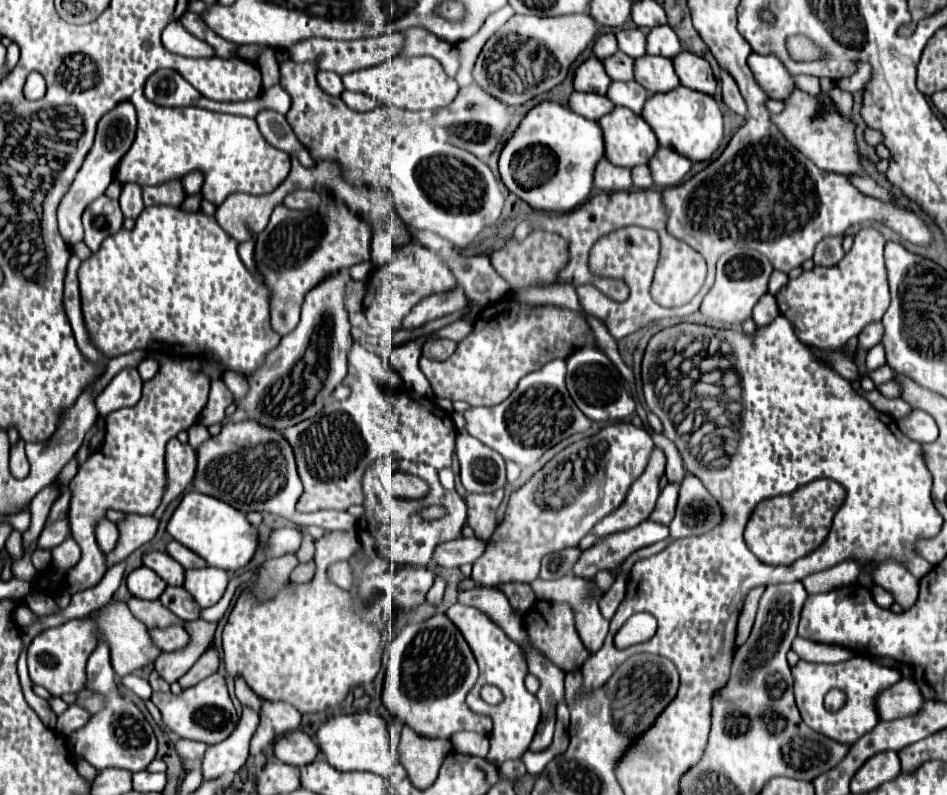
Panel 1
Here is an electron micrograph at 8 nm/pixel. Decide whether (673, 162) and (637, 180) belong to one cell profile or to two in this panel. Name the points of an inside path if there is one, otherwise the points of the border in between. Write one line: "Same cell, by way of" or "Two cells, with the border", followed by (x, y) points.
Two cells, with the border (648, 164), (648, 167), (650, 168), (652, 174), (652, 179), (655, 183), (655, 187)

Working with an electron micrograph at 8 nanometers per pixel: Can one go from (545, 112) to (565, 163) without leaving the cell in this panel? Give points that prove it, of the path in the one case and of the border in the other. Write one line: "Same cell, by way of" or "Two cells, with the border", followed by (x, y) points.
Same cell, by way of (559, 137)

